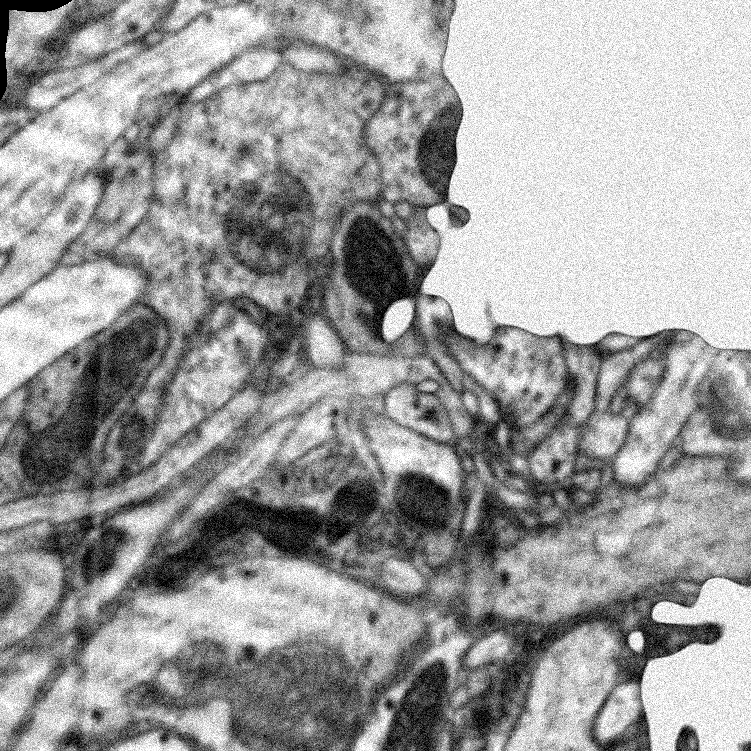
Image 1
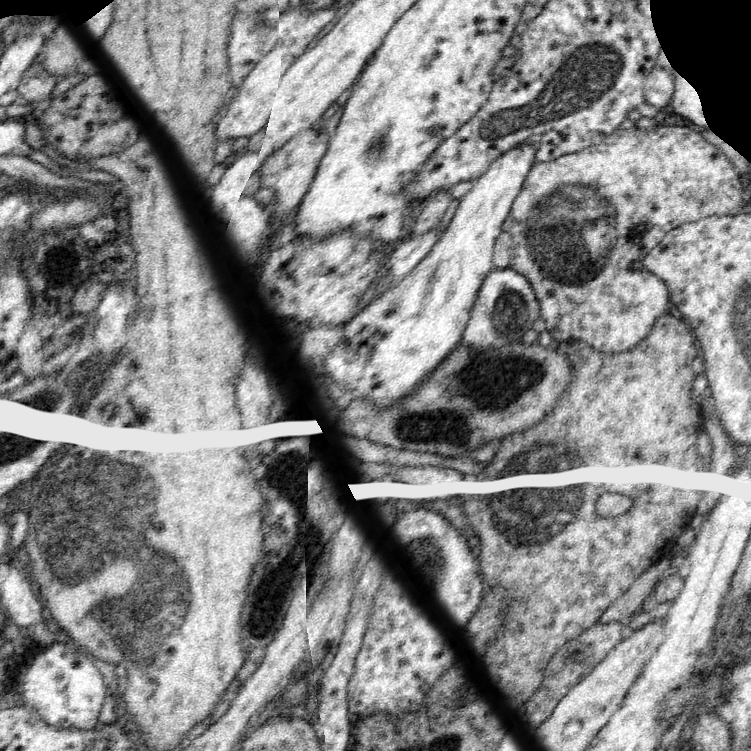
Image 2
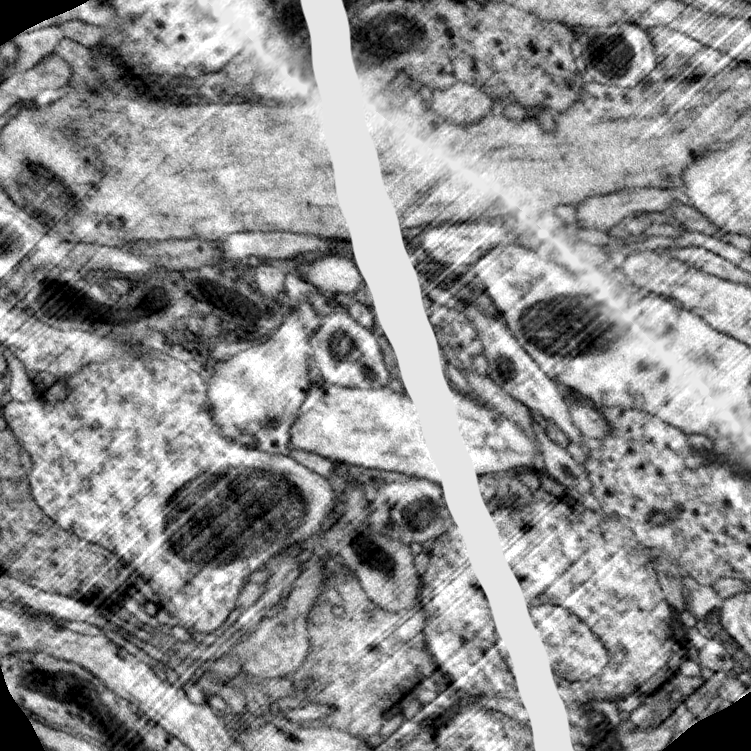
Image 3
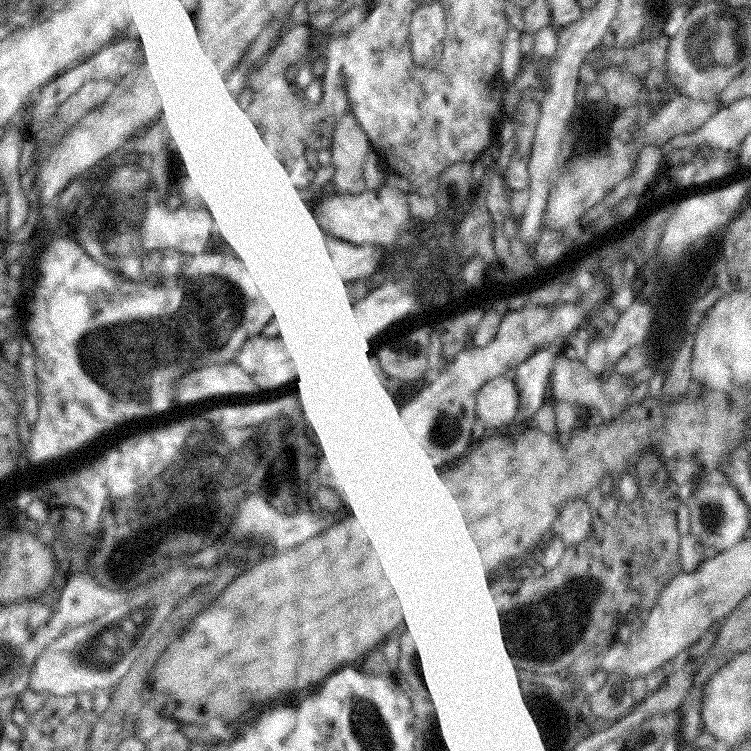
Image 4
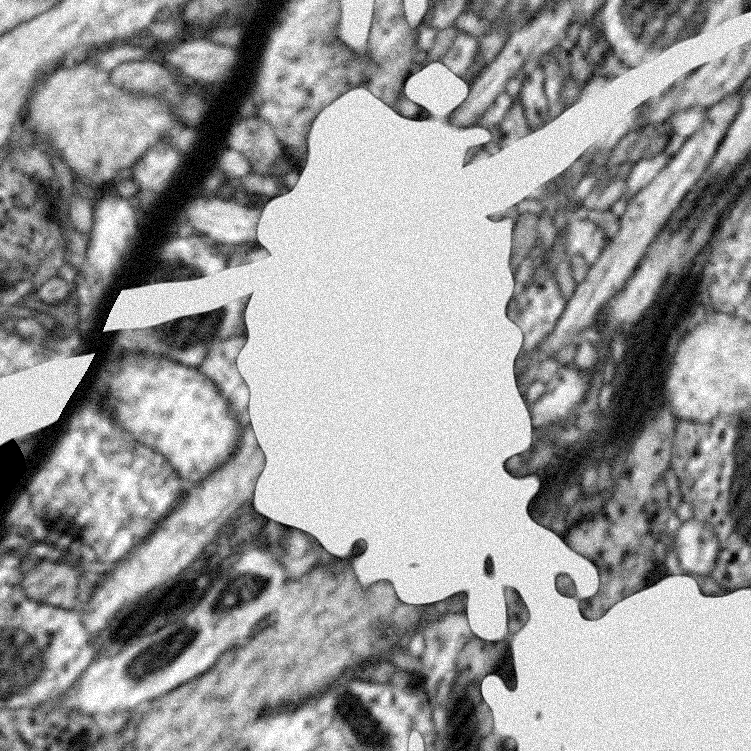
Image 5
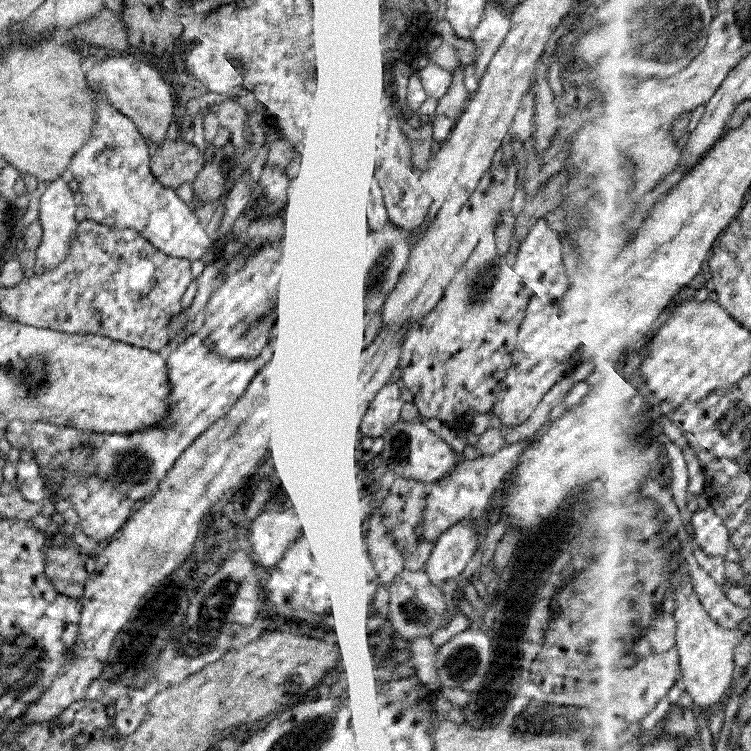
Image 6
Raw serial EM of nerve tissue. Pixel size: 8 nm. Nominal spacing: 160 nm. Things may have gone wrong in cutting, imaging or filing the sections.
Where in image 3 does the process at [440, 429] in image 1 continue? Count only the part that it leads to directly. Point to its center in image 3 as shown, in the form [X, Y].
[344, 352]

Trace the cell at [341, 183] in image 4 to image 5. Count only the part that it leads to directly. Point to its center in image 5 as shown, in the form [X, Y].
[255, 140]

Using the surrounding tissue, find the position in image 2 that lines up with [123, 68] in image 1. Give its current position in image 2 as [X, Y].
[721, 600]

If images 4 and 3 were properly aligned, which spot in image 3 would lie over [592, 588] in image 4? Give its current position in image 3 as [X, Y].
[444, 61]

